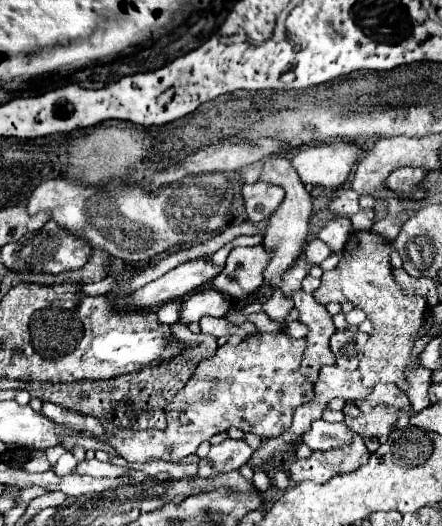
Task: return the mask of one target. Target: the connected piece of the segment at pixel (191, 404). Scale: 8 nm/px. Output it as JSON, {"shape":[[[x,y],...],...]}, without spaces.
{"shape":[[[274,331],[274,333],[254,333],[246,337],[238,345],[222,345],[214,357],[204,359],[198,363],[192,379],[188,385],[174,395],[174,399],[164,407],[166,415],[166,429],[146,429],[146,431],[130,431],[120,429],[108,421],[102,421],[104,429],[108,431],[112,447],[130,463],[146,463],[146,461],[180,461],[186,455],[196,453],[198,445],[204,441],[210,441],[212,435],[228,431],[230,427],[238,427],[244,433],[256,433],[262,439],[278,437],[292,425],[294,411],[312,401],[314,389],[312,381],[300,373],[300,359],[306,349],[304,339],[294,339],[286,331]]]}

